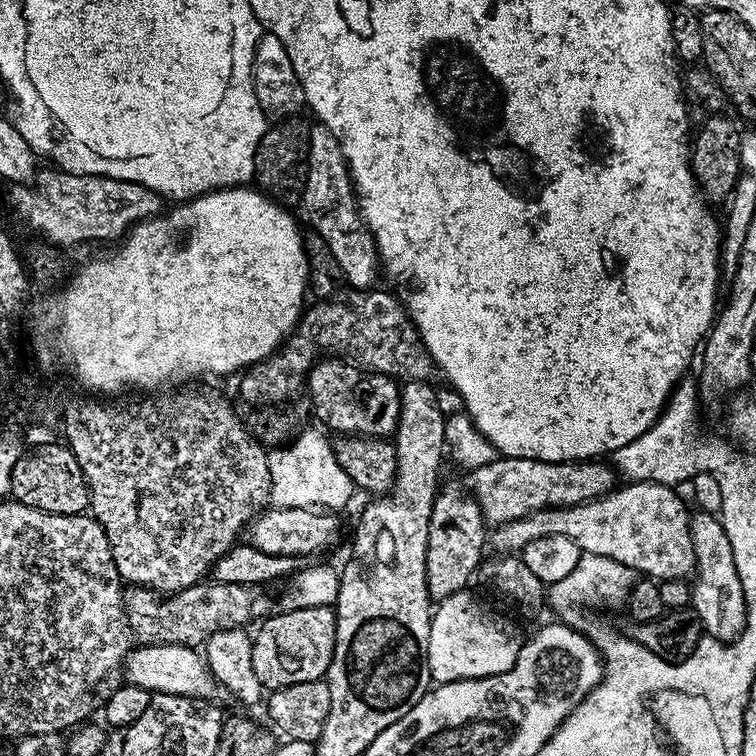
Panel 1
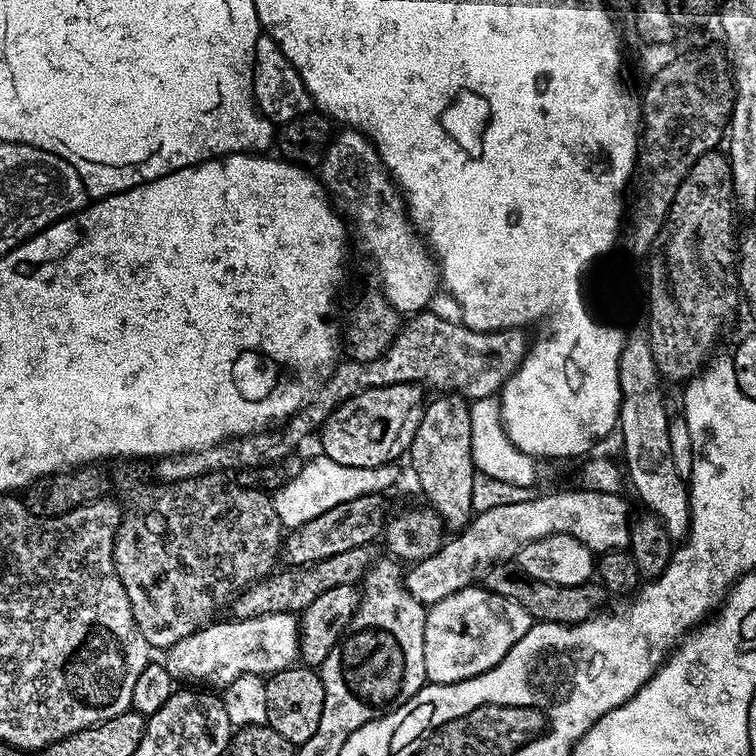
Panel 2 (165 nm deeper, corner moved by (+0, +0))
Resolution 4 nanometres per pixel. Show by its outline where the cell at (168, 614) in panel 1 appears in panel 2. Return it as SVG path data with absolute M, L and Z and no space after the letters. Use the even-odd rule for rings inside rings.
M372 544L354 546L354 550L346 550L342 554L322 558L322 562L288 566L283 569L285 572L273 571L272 575L265 576L257 584L245 588L236 597L230 608L230 612L233 612L231 615L235 619L242 620L283 612L303 614L310 606L310 602L314 602L314 598L320 597L326 590L331 590L334 586L359 585L377 559L378 553L374 549Z

